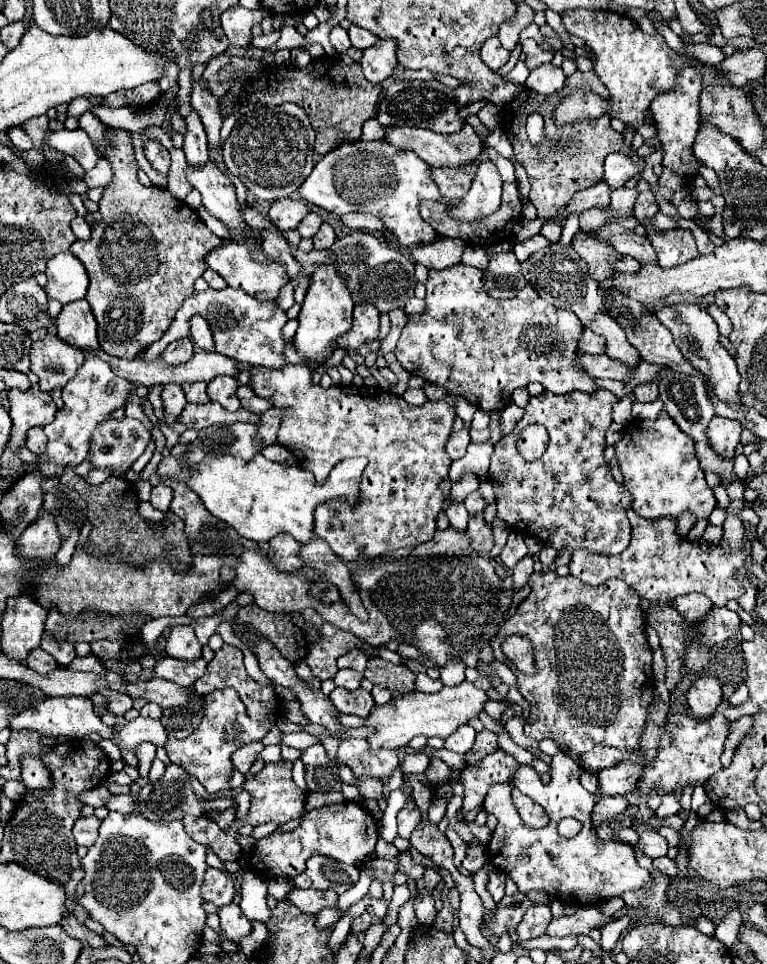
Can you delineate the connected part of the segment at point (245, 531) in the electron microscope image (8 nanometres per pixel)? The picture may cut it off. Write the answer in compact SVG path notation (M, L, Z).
M262 454L254 456L254 460L242 460L236 456L210 456L196 468L196 474L192 476L190 470L180 464L180 460L168 456L158 466L158 474L170 476L176 482L184 482L202 498L204 506L216 518L230 524L248 540L264 544L276 534L286 532L298 542L306 544L306 540L310 540L314 534L314 510L320 504L334 498L344 498L350 506L360 502L360 478L366 464L366 458L344 458L332 468L328 480L320 484L314 480L312 472L300 468L298 464L286 466L266 460Z

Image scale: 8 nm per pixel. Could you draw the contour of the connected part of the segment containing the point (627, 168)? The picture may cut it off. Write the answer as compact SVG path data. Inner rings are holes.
M610 154L610 156L606 156L604 182L608 184L610 190L616 190L616 188L624 186L636 174L640 174L640 170L630 160L630 156L626 156L626 154Z

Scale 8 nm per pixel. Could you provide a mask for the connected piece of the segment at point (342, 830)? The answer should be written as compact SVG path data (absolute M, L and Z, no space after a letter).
M340 802L324 808L310 810L302 816L298 828L290 832L272 832L266 838L260 838L250 856L250 866L262 876L294 878L306 868L306 860L314 854L322 854L330 858L360 866L366 860L376 856L378 842L378 820L356 802Z

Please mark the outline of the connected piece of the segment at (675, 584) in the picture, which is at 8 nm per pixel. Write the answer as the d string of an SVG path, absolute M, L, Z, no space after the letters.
M628 510L628 520L632 524L630 546L616 556L600 556L588 550L576 550L570 562L570 574L590 586L600 586L610 578L620 578L632 586L638 596L654 602L672 602L674 598L690 592L700 592L708 596L716 606L726 606L728 600L738 600L744 588L736 582L734 570L744 566L746 550L724 552L720 544L690 542L676 534L676 520L646 520Z

